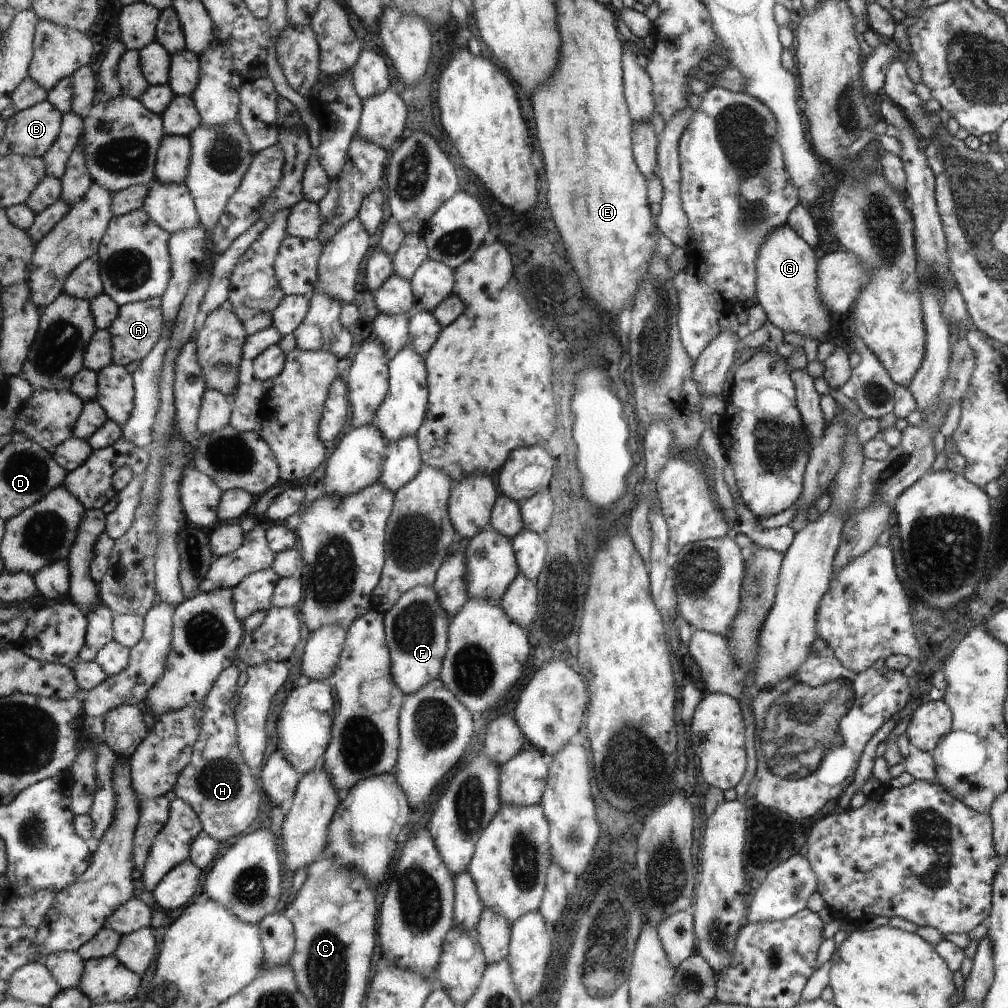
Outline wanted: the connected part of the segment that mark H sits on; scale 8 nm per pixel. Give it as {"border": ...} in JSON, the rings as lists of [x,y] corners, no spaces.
{"border":[[[238,664],[220,675],[204,705],[202,732],[193,752],[190,766],[180,775],[176,788],[178,797],[188,801],[202,819],[205,831],[220,842],[244,834],[258,816],[262,790],[254,778],[250,765],[244,760],[239,745],[239,721],[232,708],[238,696],[240,680]]]}

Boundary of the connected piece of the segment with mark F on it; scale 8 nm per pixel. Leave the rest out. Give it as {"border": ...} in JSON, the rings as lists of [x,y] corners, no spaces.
{"border":[[[429,586],[414,587],[403,595],[390,611],[383,615],[383,624],[386,626],[387,644],[390,646],[392,657],[393,684],[400,688],[405,696],[412,696],[427,686],[431,680],[438,679],[442,674],[443,658],[448,648],[449,618],[439,603],[439,595]]]}

